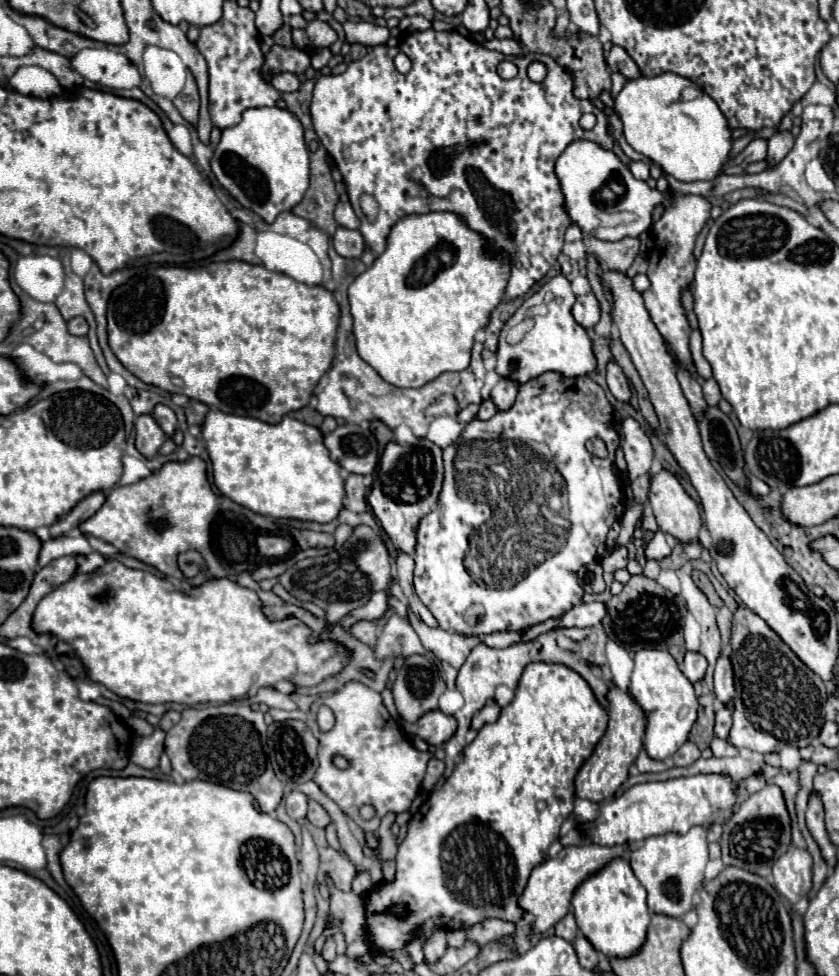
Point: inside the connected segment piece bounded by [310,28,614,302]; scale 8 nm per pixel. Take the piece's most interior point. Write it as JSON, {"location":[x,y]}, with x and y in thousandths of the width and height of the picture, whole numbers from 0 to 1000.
{"location":[579,151]}

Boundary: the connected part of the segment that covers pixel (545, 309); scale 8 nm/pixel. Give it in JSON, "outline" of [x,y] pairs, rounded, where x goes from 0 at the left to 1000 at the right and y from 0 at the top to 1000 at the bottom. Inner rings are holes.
{"outline":[[[667,281],[660,283],[653,291],[648,291],[636,303],[632,303],[615,322],[601,332],[596,340],[596,350],[591,359],[591,381],[601,387],[615,389],[617,393],[629,391],[636,385],[644,385],[648,381],[667,381],[672,385],[696,385],[710,377],[710,367],[706,363],[706,350],[698,342],[698,338],[682,326],[679,316],[687,309],[679,289]],[[625,328],[636,328],[636,334],[625,340],[625,344],[608,352],[605,340],[610,334],[622,332]]]}

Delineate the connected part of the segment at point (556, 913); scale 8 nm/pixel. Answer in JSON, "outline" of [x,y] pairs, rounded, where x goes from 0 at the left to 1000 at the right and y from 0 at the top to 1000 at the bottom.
{"outline":[[[701,865],[696,869],[677,867],[677,869],[667,871],[665,879],[641,885],[632,895],[632,902],[625,910],[625,914],[617,920],[620,930],[636,939],[634,955],[636,957],[648,957],[663,945],[667,945],[679,934],[679,922],[682,922],[682,916],[689,910],[689,906],[696,900],[701,900],[703,895],[708,895],[710,891],[715,891],[718,887],[722,887],[729,879],[741,877],[741,873],[744,873],[744,867],[732,867],[732,869],[720,869],[720,867],[713,867],[713,865]]]}

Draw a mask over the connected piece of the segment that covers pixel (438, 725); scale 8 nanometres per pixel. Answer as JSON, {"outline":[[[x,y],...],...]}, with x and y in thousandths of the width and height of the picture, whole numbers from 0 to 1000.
{"outline":[[[515,727],[501,734],[501,738],[493,742],[493,750],[510,762],[524,764],[544,750],[544,738],[541,734],[534,734],[524,727]]]}

